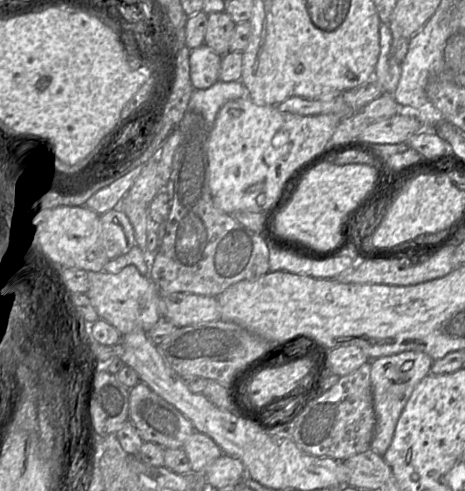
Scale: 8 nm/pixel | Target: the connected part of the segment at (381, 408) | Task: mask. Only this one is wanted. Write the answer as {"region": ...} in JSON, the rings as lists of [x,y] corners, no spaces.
{"region":[[[403,351],[371,362],[371,385],[375,410],[375,430],[370,449],[383,456],[390,446],[397,421],[416,385],[431,371],[433,359],[422,351]]]}

